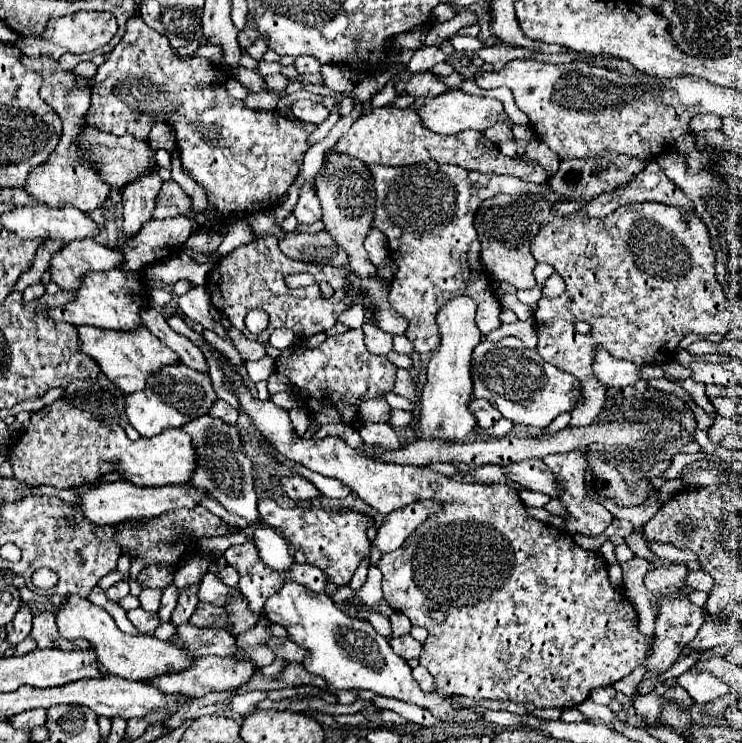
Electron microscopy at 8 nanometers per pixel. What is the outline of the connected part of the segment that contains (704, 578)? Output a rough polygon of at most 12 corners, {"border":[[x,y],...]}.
{"border":[[689,570],[685,586],[709,592],[713,578],[703,570]]}

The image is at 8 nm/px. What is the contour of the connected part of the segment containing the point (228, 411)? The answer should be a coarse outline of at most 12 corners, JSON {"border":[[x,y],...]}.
{"border":[[217,400],[209,416],[235,424],[239,412],[225,400]]}

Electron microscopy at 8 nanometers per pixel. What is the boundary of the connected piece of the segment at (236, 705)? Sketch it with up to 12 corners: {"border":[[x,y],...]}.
{"border":[[267,692],[233,696],[229,712],[247,716]]}

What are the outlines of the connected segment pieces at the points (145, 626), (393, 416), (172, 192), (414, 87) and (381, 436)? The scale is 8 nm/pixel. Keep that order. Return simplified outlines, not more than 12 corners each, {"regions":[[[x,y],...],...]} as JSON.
{"regions":[[[143,608],[129,610],[127,618],[141,634],[153,634],[157,614]],[[393,408],[389,412],[391,426],[407,426],[411,414]],[[175,180],[161,184],[153,218],[173,218],[191,206]],[[431,72],[413,74],[409,82],[399,82],[399,94],[439,96],[447,86]],[[357,420],[365,444],[401,446],[389,424]]]}

